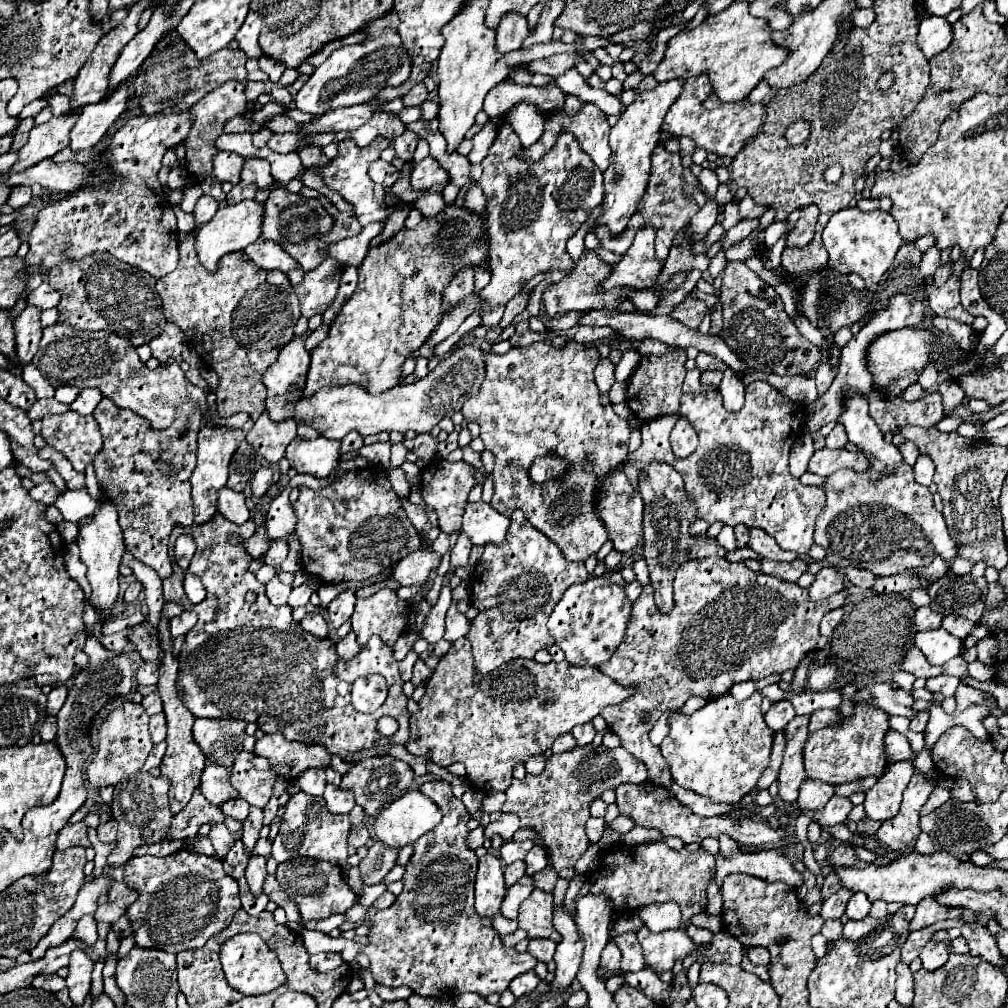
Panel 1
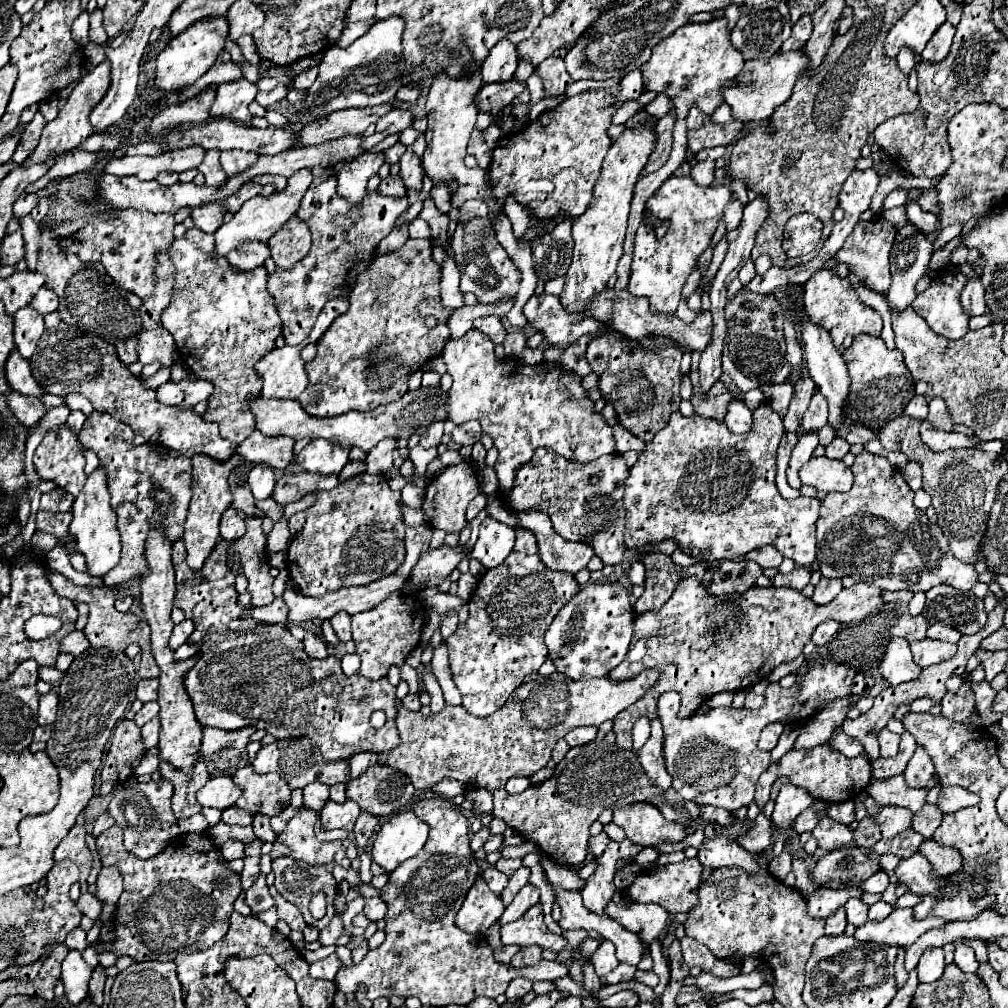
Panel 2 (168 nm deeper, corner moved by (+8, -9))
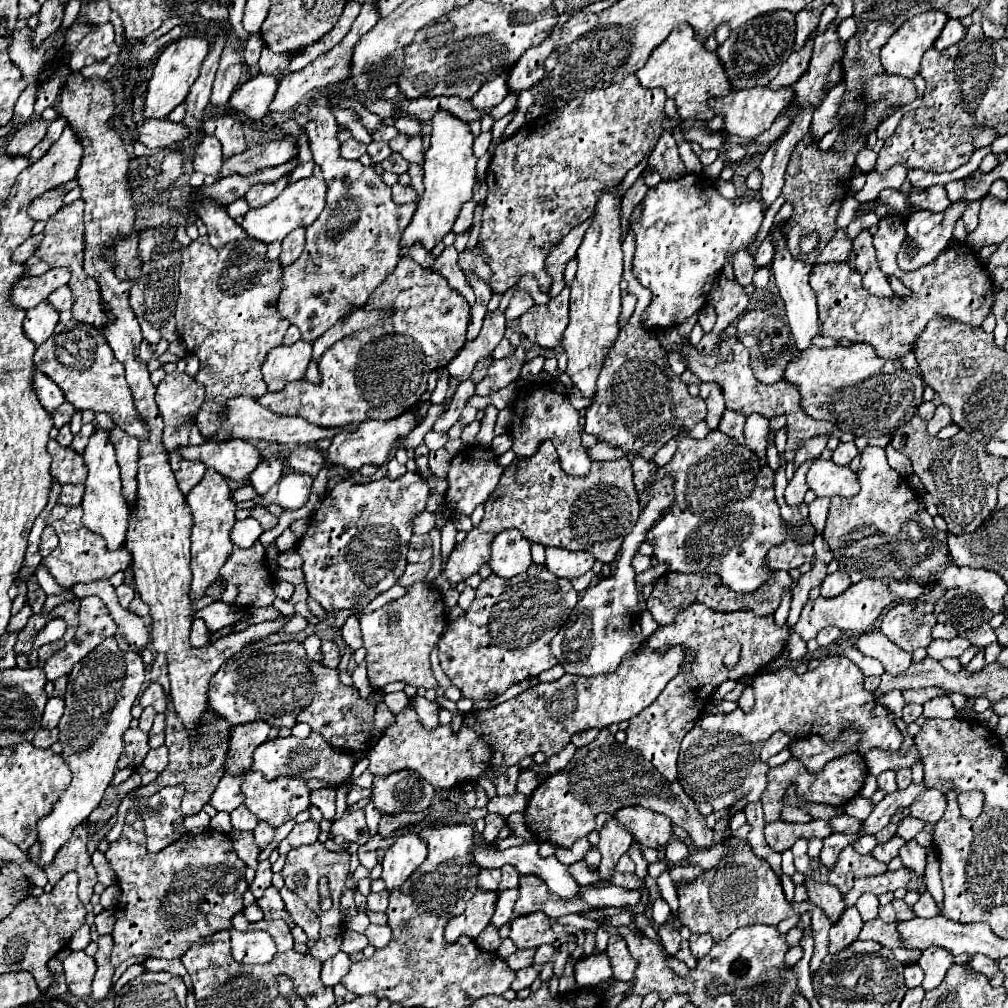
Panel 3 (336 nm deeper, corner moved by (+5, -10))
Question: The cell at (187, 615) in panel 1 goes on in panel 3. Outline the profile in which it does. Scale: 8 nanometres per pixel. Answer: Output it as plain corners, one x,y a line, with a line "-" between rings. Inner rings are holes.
201,618
193,620
193,624
191,624
191,634
189,634
191,646
195,646
195,648
207,646
207,644
209,644
209,634
211,634
211,632
207,630
207,626
205,626
205,622
203,622

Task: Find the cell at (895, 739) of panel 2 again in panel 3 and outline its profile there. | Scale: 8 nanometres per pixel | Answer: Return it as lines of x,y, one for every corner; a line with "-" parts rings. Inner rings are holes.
827,656
821,660
821,664
815,670
809,670
805,674
797,674
793,668
757,674
757,678
753,680
753,690
755,690
755,708
749,714
741,712
739,708
729,714
703,714
699,722
681,740
677,780
697,804
709,802
713,810
729,810
741,800
747,804
757,802
767,786
767,770
769,770
769,766
759,760
759,752
765,740
777,730
789,734
791,738
799,738
801,734
819,734
827,740
833,740
843,728
859,726
861,728
861,742
859,742
861,754
869,748
881,748
887,752
897,752
901,748
903,734
897,730
897,726
891,720
875,718
871,714
875,708
873,694
863,688
863,672
859,670
859,666
855,666
845,656

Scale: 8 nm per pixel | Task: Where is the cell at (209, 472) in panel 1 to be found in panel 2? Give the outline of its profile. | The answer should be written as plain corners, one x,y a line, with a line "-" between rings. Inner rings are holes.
198,455
192,459
194,471
192,471
192,501
190,501
190,509
188,509
188,517
184,523
184,535
182,541
186,545
186,563
190,565
192,571
200,571
204,561
210,557
210,553
214,551
214,547
220,541
220,517
226,509
230,509
232,505
232,493
228,487
228,475
234,467
238,467
240,463
244,463
244,457
234,455
226,465

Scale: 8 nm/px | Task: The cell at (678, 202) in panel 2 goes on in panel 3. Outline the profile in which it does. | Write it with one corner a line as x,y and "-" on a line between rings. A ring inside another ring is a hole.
685,174
681,178
661,182
653,188
643,198
643,214
641,220
633,224
635,232
635,258
633,258
633,274
641,282
641,286
649,288
653,298
643,314
645,326
659,326
659,328
669,328
669,326
679,326
683,320
687,320
693,312
697,312
709,294
709,288
713,286
717,274
721,272
725,264
725,254
729,250
739,250
747,248
753,242
753,234
757,234
761,222
765,216
765,206
757,198
751,198
747,202
735,202
723,198
715,182
707,178
705,174

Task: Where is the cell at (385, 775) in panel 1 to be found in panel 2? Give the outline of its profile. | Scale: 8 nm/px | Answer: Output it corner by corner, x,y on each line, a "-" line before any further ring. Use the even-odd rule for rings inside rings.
380,763
370,765
360,777
348,783
348,799
356,801
362,811
376,817
388,817
404,809
414,799
410,777

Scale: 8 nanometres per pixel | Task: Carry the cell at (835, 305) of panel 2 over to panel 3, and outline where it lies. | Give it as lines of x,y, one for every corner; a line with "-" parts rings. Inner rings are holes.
887,216
879,222
879,230
873,236
873,246
877,252
877,260
881,270
887,276
899,278
907,288
913,290
913,298
903,300
901,306
875,298
861,286
861,276
845,262
827,262
817,264
811,272
811,288
817,294
819,318
823,322
821,334
831,336
835,340
851,340
851,342
869,342
881,358
899,358
903,352
913,348
917,334
927,326
933,316
947,316
969,326
979,326
985,312
991,312
995,302
993,284
987,272
983,272
983,262
977,260
975,250
965,244
949,246
937,262
923,266
915,272
901,272
895,256
905,238
905,216

